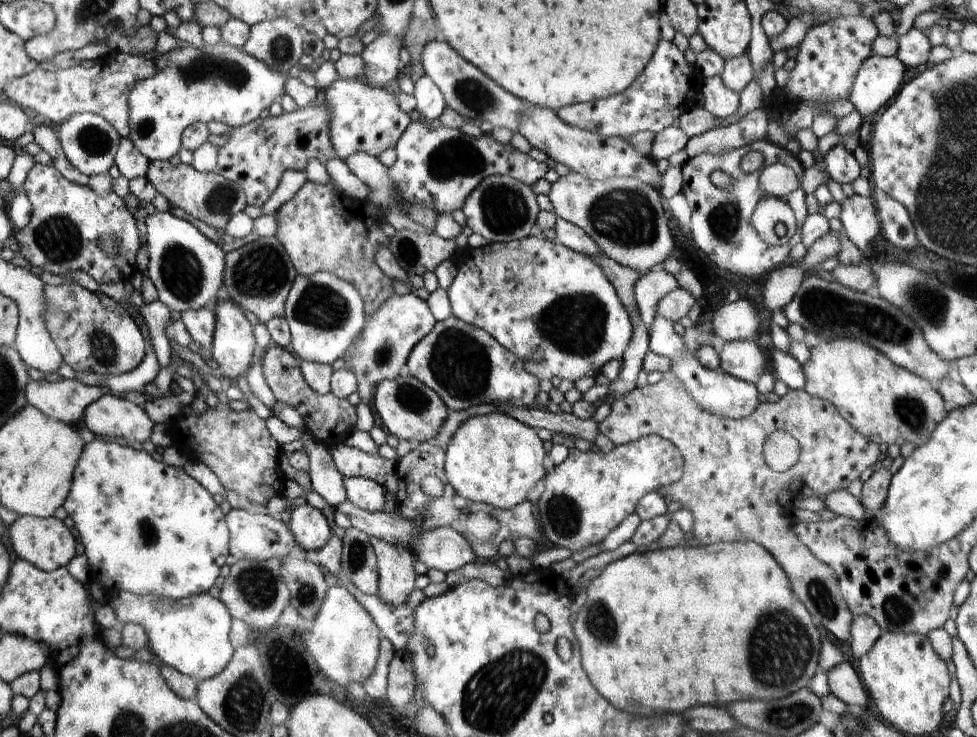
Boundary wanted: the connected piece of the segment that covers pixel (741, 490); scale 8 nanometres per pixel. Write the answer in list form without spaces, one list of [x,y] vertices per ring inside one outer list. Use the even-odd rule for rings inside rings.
[[[672,371],[664,373],[662,380],[656,384],[636,387],[619,401],[612,401],[610,406],[610,414],[601,422],[599,430],[616,447],[637,441],[646,435],[660,435],[680,451],[685,464],[683,475],[678,482],[663,486],[658,494],[669,501],[676,500],[682,509],[692,513],[691,532],[698,544],[708,546],[714,543],[752,541],[763,546],[782,567],[790,579],[795,595],[806,607],[815,624],[824,626],[842,642],[850,640],[853,614],[842,596],[838,577],[828,564],[800,542],[793,529],[795,519],[788,518],[788,512],[792,513],[793,501],[804,493],[827,494],[837,490],[846,491],[851,482],[858,480],[860,474],[878,460],[880,452],[875,442],[856,432],[832,404],[800,389],[790,389],[775,403],[760,399],[756,410],[743,419],[717,415],[702,408],[690,396],[683,380]],[[774,431],[787,432],[800,443],[799,461],[783,473],[775,473],[764,460],[764,441]]]

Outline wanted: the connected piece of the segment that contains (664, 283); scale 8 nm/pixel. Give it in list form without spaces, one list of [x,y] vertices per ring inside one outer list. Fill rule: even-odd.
[[[662,268],[650,271],[635,284],[635,301],[647,331],[657,315],[658,303],[674,289],[680,288],[673,274]]]

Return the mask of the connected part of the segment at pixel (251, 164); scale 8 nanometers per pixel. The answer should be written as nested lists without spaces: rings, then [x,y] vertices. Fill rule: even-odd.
[[[314,104],[293,113],[282,113],[279,117],[258,117],[250,124],[232,127],[227,134],[230,141],[219,148],[216,172],[240,185],[248,205],[261,207],[288,169],[304,171],[310,158],[324,164],[328,157],[338,157],[329,139],[329,116],[326,104]]]

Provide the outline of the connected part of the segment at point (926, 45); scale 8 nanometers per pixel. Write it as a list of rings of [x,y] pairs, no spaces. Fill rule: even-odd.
[[[912,27],[908,33],[898,38],[895,55],[905,67],[927,64],[931,51],[930,41],[921,30]]]

